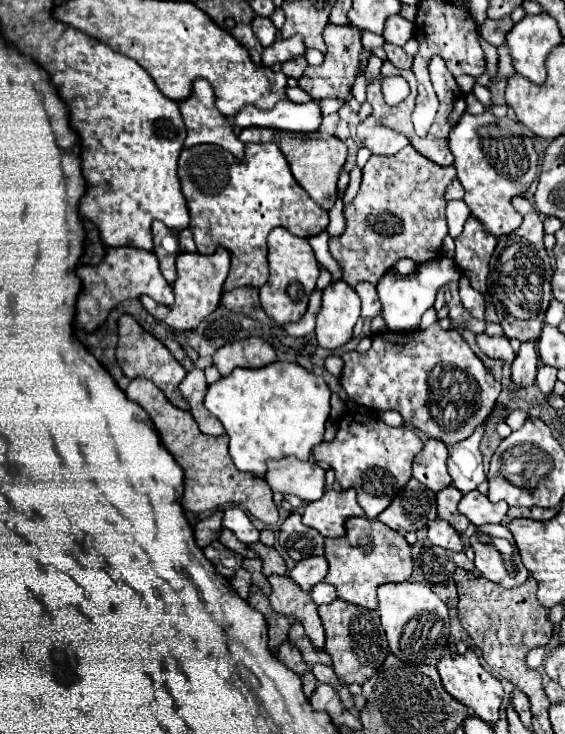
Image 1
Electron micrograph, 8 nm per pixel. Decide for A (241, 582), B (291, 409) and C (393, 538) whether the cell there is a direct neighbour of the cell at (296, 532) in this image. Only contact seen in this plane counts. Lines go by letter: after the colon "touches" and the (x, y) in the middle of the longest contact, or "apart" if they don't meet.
A: apart
B: apart
C: touches (324, 546)

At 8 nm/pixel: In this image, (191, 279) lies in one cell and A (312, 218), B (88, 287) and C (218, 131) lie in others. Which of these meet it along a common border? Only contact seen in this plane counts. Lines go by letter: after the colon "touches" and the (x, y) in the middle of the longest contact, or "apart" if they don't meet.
A: touches (230, 261)
B: touches (161, 303)
C: apart

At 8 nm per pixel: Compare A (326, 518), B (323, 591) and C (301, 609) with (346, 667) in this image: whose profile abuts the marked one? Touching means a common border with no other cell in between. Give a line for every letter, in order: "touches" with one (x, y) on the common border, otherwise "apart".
A: apart
B: touches (327, 603)
C: touches (322, 626)

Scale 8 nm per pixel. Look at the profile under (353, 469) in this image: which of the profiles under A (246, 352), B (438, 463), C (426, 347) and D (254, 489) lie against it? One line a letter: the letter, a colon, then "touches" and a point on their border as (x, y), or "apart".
A: apart
B: touches (413, 460)
C: touches (412, 427)
D: apart

